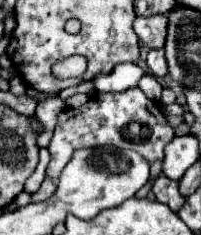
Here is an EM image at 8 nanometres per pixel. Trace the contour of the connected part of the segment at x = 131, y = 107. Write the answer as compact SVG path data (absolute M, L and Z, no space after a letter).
M132 87L124 93L96 93L88 99L86 105L82 107L68 107L64 109L60 115L58 115L58 123L56 123L56 129L54 129L54 135L52 135L52 141L48 145L50 149L50 163L48 163L48 169L46 169L46 175L52 177L54 181L58 181L58 175L60 171L64 169L64 165L70 161L70 155L76 151L76 149L82 149L82 147L98 147L98 145L114 145L118 149L132 149L132 151L138 151L144 159L148 159L148 163L152 165L154 161L162 161L164 159L164 147L174 139L174 129L166 123L166 117L162 115L162 109L156 101L148 99L140 87Z

